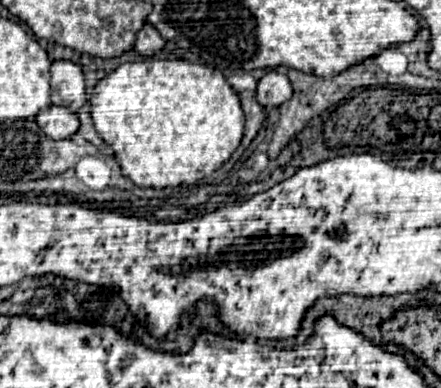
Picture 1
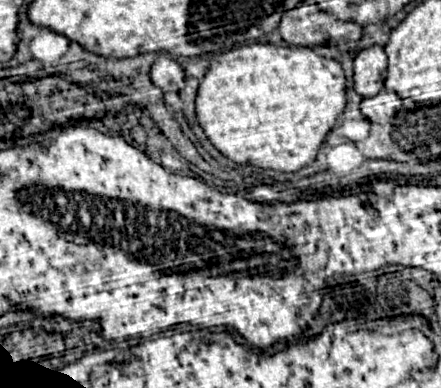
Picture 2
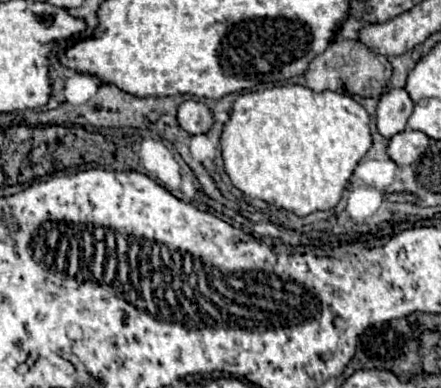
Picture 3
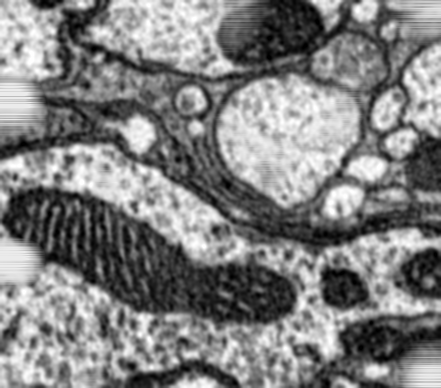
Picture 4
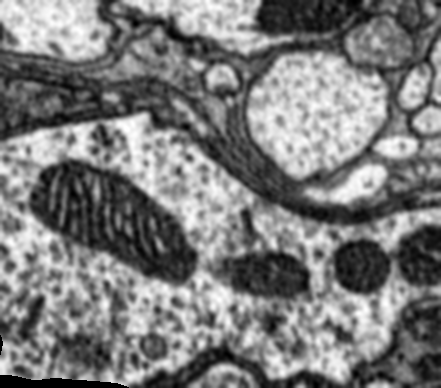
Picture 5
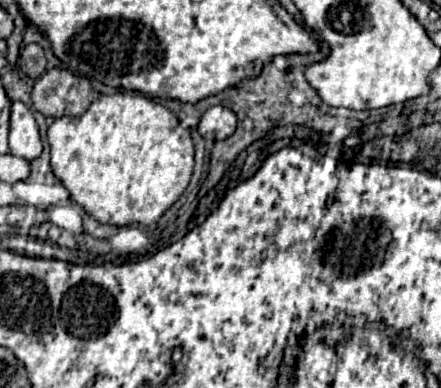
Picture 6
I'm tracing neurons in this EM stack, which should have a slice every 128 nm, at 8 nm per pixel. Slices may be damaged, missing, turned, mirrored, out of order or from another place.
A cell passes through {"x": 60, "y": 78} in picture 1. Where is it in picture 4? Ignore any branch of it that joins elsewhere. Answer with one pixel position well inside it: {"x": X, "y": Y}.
{"x": 385, "y": 111}

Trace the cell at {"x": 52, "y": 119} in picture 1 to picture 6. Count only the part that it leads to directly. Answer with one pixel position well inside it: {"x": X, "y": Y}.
{"x": 11, "y": 169}

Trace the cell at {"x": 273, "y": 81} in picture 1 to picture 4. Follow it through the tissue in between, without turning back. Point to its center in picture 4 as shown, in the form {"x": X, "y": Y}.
{"x": 190, "y": 100}

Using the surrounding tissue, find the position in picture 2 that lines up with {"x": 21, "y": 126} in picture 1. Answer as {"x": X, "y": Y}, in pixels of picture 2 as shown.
{"x": 409, "y": 109}

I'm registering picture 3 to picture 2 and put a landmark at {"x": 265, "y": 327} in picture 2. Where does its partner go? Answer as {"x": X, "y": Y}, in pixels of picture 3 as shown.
{"x": 284, "y": 368}

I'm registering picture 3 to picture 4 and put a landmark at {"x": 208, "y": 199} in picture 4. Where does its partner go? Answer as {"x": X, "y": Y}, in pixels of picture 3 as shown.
{"x": 227, "y": 215}

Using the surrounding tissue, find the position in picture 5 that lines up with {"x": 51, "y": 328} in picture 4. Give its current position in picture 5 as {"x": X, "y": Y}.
{"x": 72, "y": 304}

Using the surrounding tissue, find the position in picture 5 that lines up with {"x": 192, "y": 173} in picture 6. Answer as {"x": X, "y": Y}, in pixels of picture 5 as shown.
{"x": 254, "y": 128}

